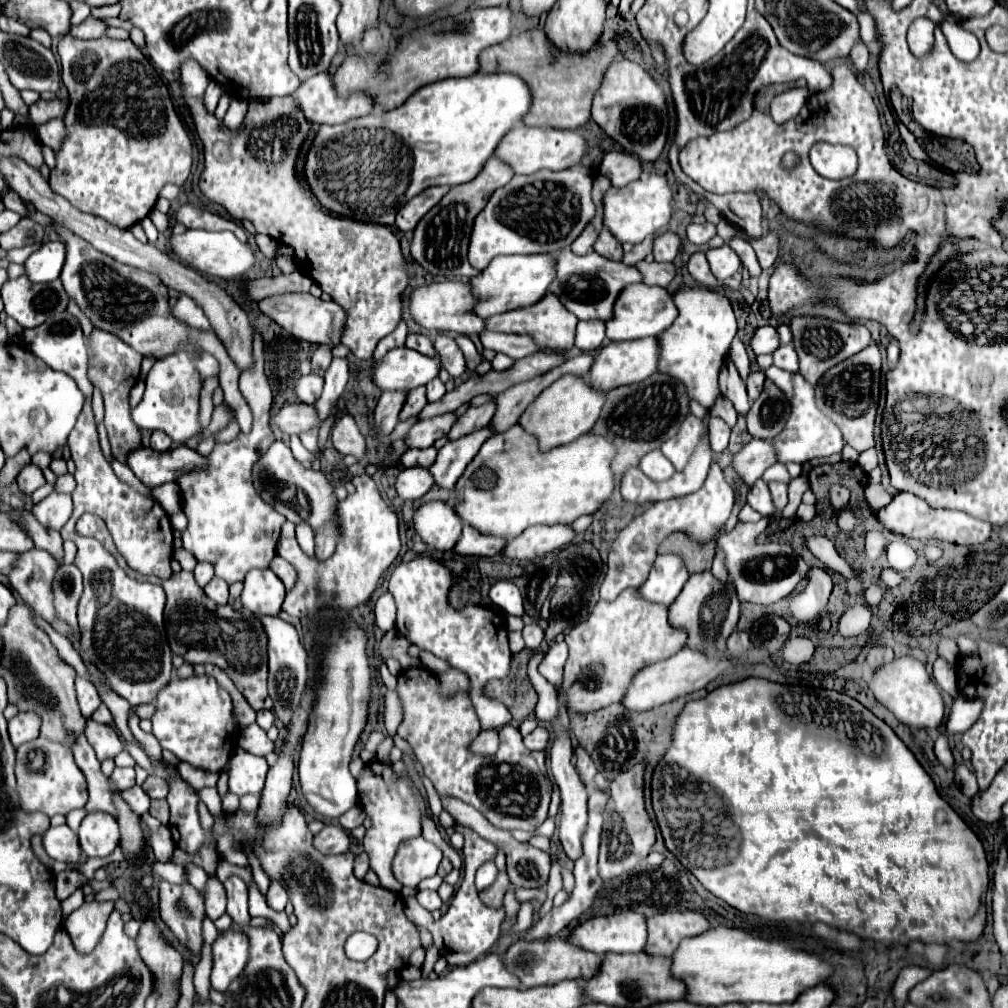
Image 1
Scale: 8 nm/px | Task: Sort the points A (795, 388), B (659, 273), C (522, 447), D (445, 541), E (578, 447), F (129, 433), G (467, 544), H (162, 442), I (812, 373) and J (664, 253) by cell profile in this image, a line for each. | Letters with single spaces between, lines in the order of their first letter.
A
B
C E
D
F
G
H
I
J

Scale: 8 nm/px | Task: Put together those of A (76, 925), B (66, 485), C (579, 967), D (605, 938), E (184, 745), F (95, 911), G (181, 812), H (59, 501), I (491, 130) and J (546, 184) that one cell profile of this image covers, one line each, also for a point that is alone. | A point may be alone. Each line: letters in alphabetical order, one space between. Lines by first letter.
A F
B
C
D
E
G
H
I
J

